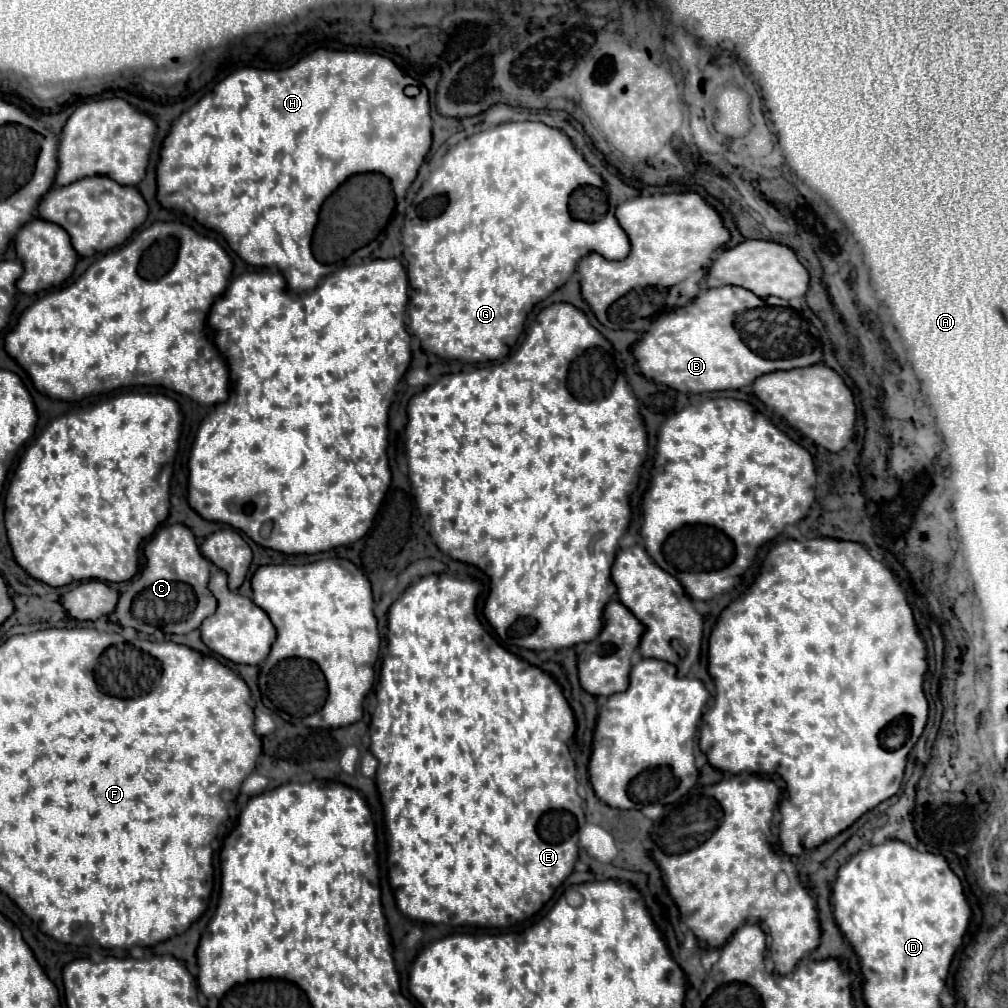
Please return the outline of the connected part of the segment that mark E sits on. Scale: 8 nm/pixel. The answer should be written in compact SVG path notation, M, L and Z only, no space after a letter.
M432 574L416 584L408 586L404 594L388 610L388 652L392 660L386 660L380 668L380 688L376 690L376 710L368 734L372 738L372 754L378 758L376 786L380 792L380 802L384 808L386 838L374 844L378 878L390 880L394 900L402 912L432 924L448 926L482 926L482 928L512 928L532 918L542 910L542 906L552 898L556 888L572 872L578 858L578 846L574 834L580 824L584 824L584 812L580 808L580 796L576 792L576 770L570 758L566 740L574 734L574 714L552 676L530 666L528 662L506 652L498 642L484 630L476 618L476 596L480 594L480 584L474 580L448 578L446 574Z

